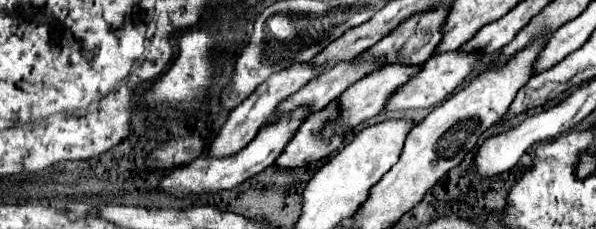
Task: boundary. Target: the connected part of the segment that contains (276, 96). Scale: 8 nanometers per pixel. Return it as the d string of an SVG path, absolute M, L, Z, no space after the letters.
M294 63L290 67L286 67L284 71L278 71L276 75L270 75L244 103L240 103L228 117L228 121L224 123L224 127L220 129L218 137L210 143L208 155L212 159L224 159L230 155L240 153L260 131L260 127L266 123L266 119L276 111L278 103L284 101L288 95L294 95L300 87L304 87L304 83L308 83L312 77L316 77L320 71L316 67L312 67L310 63Z

